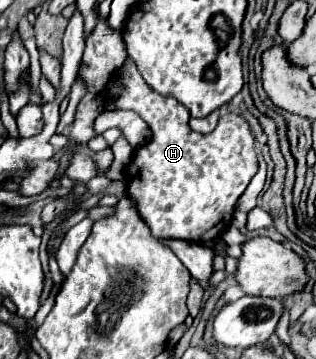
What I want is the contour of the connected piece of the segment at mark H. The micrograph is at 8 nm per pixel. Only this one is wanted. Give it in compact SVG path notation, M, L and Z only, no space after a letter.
M127 59L121 71L109 81L107 89L101 97L113 99L119 109L131 109L141 115L141 119L153 131L153 139L133 151L133 159L129 165L129 179L127 179L127 195L135 199L139 215L151 227L151 233L161 239L185 239L185 241L201 241L201 243L215 243L221 235L229 229L235 203L247 189L249 181L255 177L259 163L257 163L257 141L255 135L243 115L230 112L219 119L215 131L201 135L189 129L189 111L179 105L173 97L163 97L155 93L139 75L135 63Z

